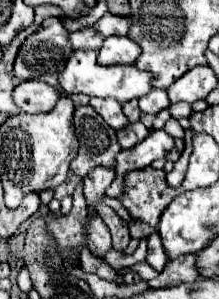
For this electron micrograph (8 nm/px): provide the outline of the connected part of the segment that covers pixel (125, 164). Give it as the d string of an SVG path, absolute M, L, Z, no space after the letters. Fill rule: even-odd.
M164 130L150 132L144 142L138 142L134 148L120 150L116 156L116 176L106 190L108 197L119 197L123 192L123 178L130 170L142 170L150 166L154 160L164 158L174 148L174 138L168 136Z

